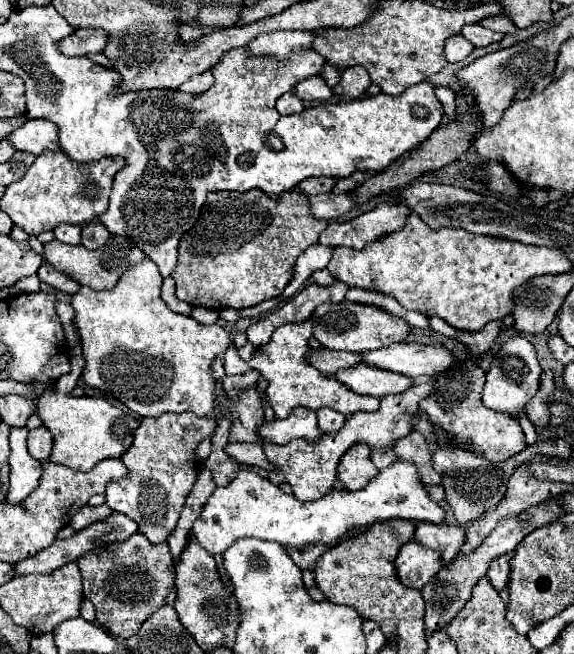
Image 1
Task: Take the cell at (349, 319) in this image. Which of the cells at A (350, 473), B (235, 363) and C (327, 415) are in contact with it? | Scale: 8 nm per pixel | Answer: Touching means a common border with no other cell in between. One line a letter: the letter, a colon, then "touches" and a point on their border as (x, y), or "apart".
A: apart
B: touches (312, 326)
C: apart

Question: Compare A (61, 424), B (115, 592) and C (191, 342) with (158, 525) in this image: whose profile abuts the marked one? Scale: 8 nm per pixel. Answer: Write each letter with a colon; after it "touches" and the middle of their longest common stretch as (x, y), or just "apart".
A: touches (131, 439)
B: touches (149, 540)
C: touches (177, 413)

